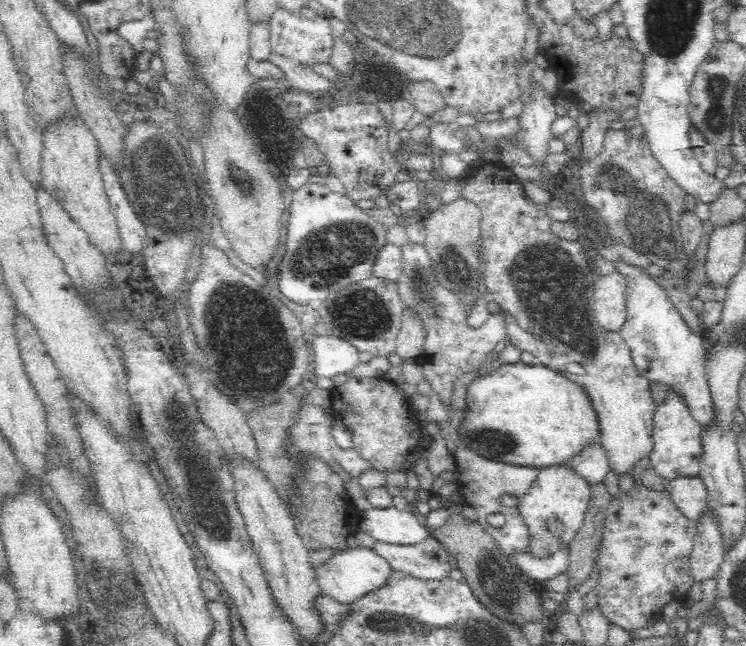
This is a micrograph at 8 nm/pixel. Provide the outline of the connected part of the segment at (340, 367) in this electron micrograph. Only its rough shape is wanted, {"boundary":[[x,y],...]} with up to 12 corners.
{"boundary":[[315,336],[315,376],[351,374],[360,351],[337,336]]}

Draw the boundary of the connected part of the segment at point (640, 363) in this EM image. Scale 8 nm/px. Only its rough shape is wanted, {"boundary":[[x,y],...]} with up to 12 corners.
{"boundary":[[644,270],[620,328],[637,371],[680,389],[703,432],[722,430],[701,342]]}

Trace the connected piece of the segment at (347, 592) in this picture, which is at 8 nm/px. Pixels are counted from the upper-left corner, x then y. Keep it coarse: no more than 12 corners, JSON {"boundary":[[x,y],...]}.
{"boundary":[[374,549],[334,555],[315,570],[323,594],[354,604],[397,570]]}

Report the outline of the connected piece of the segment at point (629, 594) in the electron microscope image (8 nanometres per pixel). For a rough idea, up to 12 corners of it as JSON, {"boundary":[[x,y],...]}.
{"boundary":[[644,484],[607,505],[596,610],[624,630],[685,602],[697,524]]}

